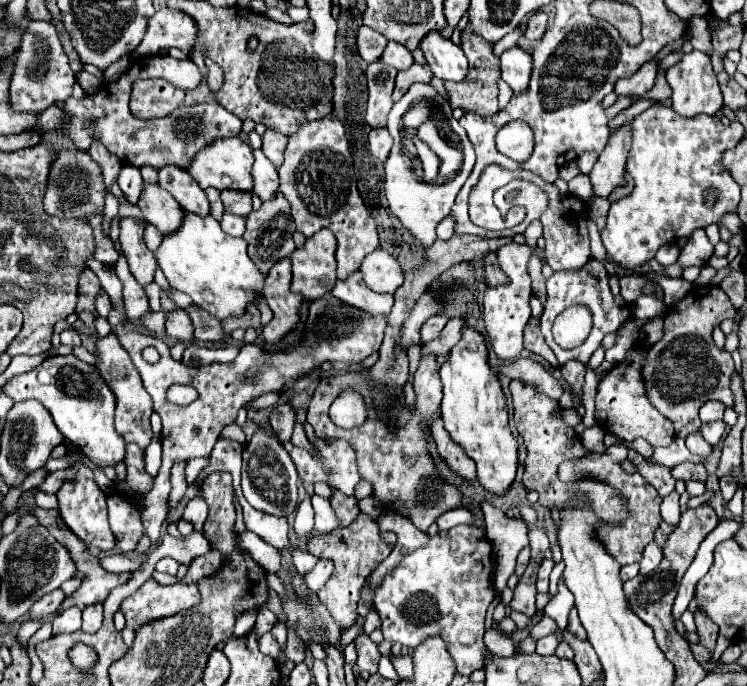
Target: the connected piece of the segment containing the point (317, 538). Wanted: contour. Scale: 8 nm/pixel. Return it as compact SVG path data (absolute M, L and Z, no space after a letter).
M359 512L359 516L347 528L337 528L329 534L311 534L307 538L307 548L313 556L331 558L335 562L333 578L325 584L325 588L317 596L329 608L329 612L333 614L333 618L339 622L341 628L351 626L357 618L357 602L361 598L361 588L367 576L377 568L377 564L381 564L391 554L393 546L385 544L379 538L377 520L365 512Z

